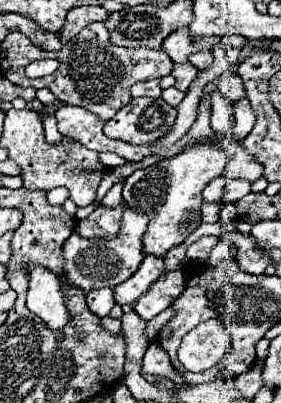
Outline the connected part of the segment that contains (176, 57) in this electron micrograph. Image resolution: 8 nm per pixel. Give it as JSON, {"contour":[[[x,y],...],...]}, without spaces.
{"contour":[[[187,27],[177,29],[163,41],[163,49],[167,49],[167,55],[173,63],[187,63],[187,57],[197,51],[209,51],[217,37],[193,37]]]}

